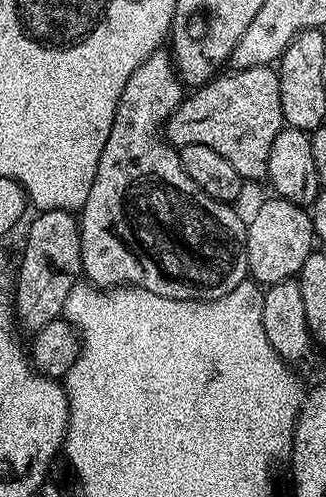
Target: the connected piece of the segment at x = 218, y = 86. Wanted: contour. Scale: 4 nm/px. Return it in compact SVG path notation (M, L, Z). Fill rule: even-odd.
M274 65L231 70L198 87L165 119L165 138L172 146L205 144L225 156L244 180L263 182L269 168L269 152L277 132L284 128L281 112L281 84Z

